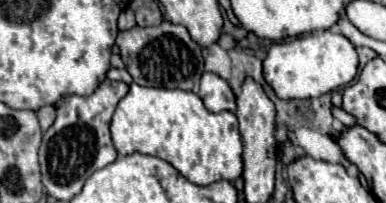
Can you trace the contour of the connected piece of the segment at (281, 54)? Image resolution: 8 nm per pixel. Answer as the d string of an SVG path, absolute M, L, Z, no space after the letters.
M320 30L288 42L274 44L264 58L264 80L282 100L316 98L334 92L354 80L358 72L358 54L352 42L340 32Z

